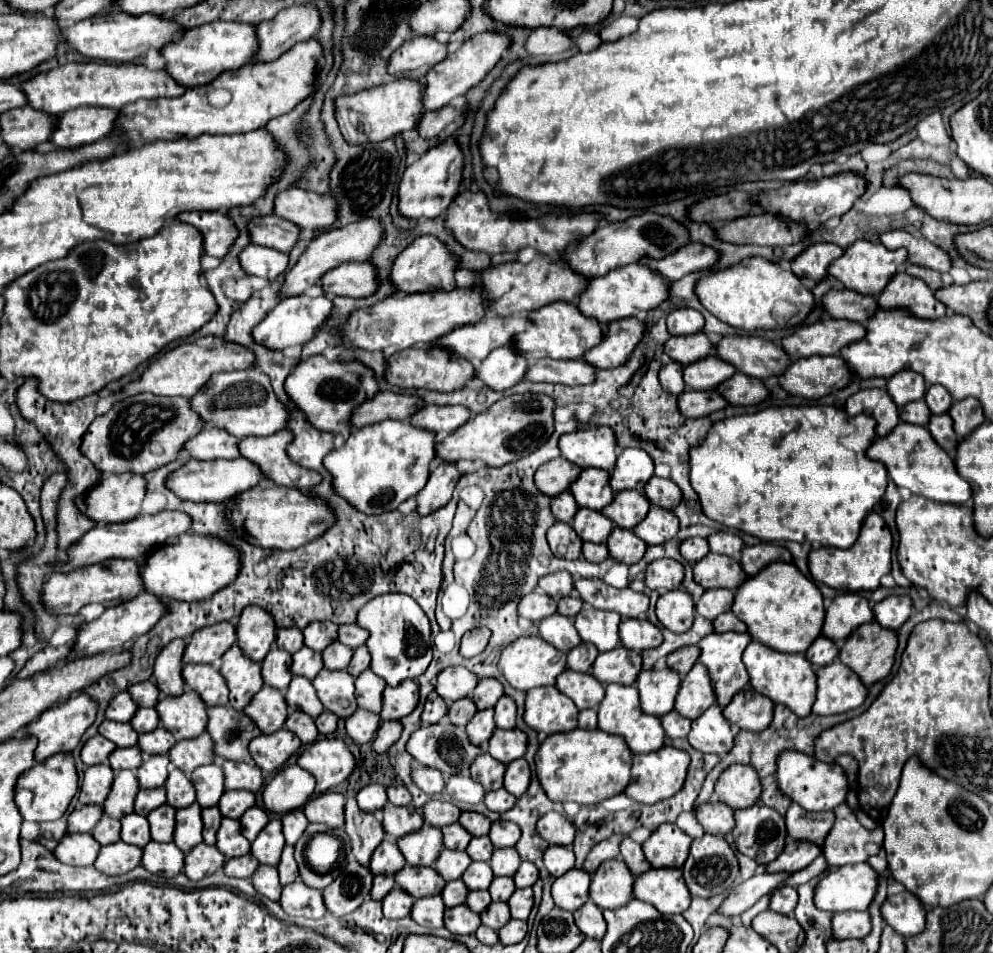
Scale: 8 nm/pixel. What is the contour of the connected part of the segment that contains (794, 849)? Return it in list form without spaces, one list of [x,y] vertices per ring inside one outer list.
[[[787,839],[787,845],[783,853],[767,865],[767,871],[779,873],[779,871],[801,871],[805,869],[815,857],[821,855],[821,847],[813,847],[813,843],[797,843],[795,839]]]

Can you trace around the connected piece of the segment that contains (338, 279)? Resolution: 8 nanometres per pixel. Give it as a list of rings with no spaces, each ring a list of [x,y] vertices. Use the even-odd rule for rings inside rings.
[[[341,263],[339,267],[327,271],[323,277],[323,289],[329,297],[353,297],[363,299],[375,295],[379,289],[379,271],[373,263]]]

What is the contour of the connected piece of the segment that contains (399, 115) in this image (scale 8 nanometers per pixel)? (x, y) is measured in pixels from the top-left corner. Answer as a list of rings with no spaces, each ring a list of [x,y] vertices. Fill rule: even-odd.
[[[393,79],[371,91],[359,91],[355,95],[343,95],[335,101],[335,117],[339,121],[341,133],[347,143],[367,143],[367,141],[385,141],[403,131],[417,127],[421,111],[421,87],[423,83],[415,79]]]

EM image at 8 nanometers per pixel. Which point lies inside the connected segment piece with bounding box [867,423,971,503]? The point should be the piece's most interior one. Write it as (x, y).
(913, 461)

